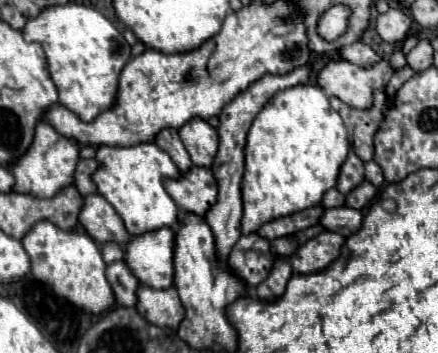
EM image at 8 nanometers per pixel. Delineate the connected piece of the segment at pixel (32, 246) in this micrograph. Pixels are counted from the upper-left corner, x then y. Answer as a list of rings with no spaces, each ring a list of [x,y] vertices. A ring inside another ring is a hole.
[[[39,221],[25,237],[23,247],[31,257],[31,273],[41,283],[49,285],[57,297],[73,303],[91,315],[101,315],[103,311],[117,305],[113,289],[105,277],[105,261],[101,257],[95,241],[81,233],[67,233],[49,221]]]

